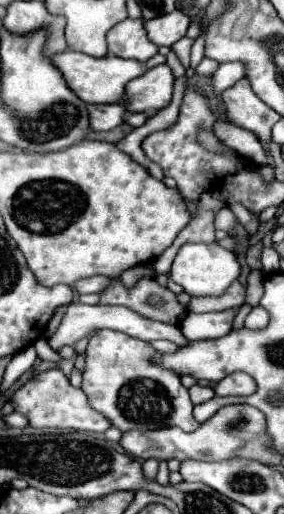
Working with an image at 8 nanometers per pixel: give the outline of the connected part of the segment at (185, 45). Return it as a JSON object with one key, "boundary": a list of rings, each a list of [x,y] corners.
{"boundary":[[[183,38],[177,44],[173,44],[173,50],[177,52],[177,56],[181,58],[183,66],[189,66],[189,56],[191,56],[191,46],[193,46],[193,38]]]}

